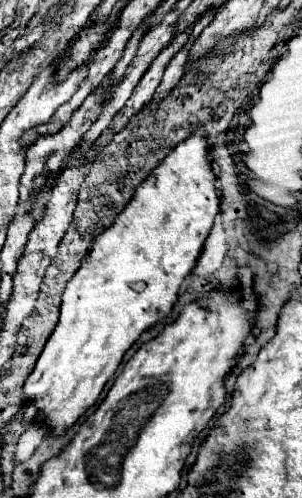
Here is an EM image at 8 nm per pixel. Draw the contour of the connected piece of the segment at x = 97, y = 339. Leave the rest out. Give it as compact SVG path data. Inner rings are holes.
M195 128L195 132L187 140L179 142L151 170L151 176L139 184L131 198L131 204L123 208L111 228L103 230L93 240L89 256L83 260L75 276L67 282L61 300L59 322L23 386L25 402L35 404L43 412L43 422L47 422L55 434L63 434L87 408L97 402L103 386L115 374L125 352L133 346L141 332L163 320L177 302L179 288L185 276L191 274L211 232L215 214L219 212L219 196L215 190L217 176L213 172L209 152L211 148L207 144L203 128ZM137 282L143 284L143 290L139 292L135 288L129 288Z

